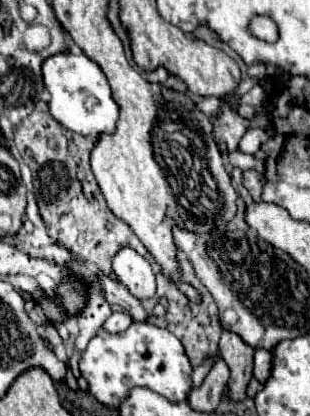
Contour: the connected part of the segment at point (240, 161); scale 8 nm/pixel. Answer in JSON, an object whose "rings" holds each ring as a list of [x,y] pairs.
{"rings":[[[236,151],[235,153],[228,153],[227,156],[230,164],[241,170],[253,169],[261,174],[264,174],[266,171],[265,160],[256,159],[253,155]]]}

